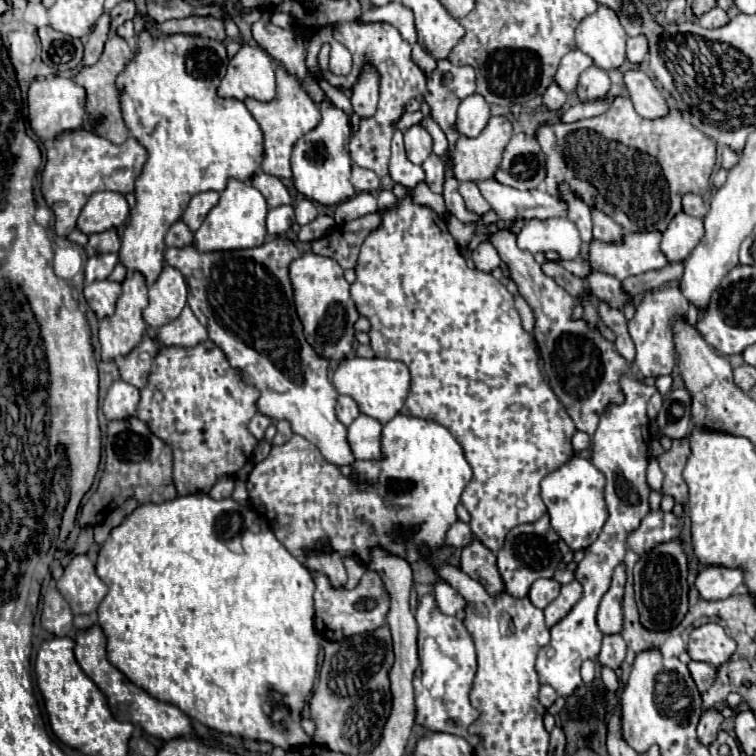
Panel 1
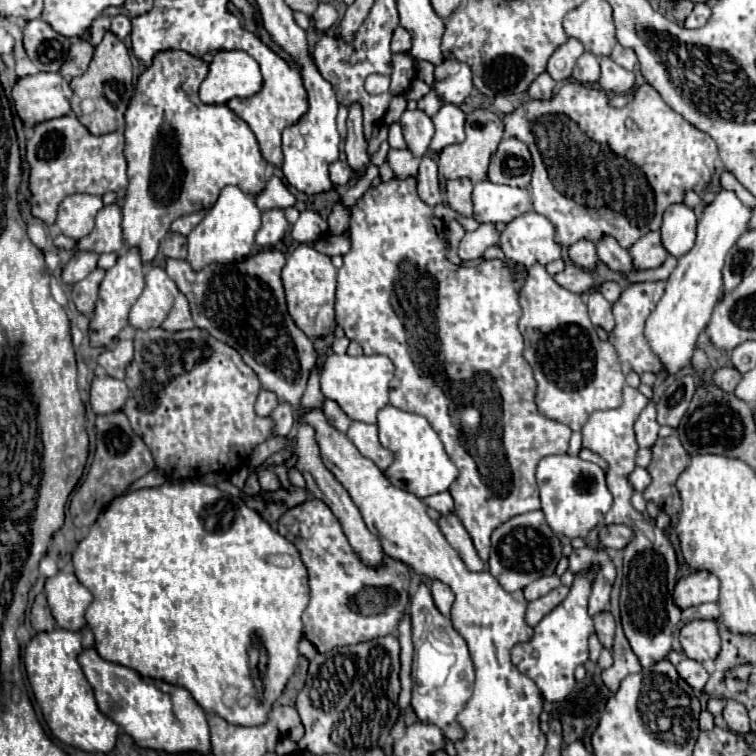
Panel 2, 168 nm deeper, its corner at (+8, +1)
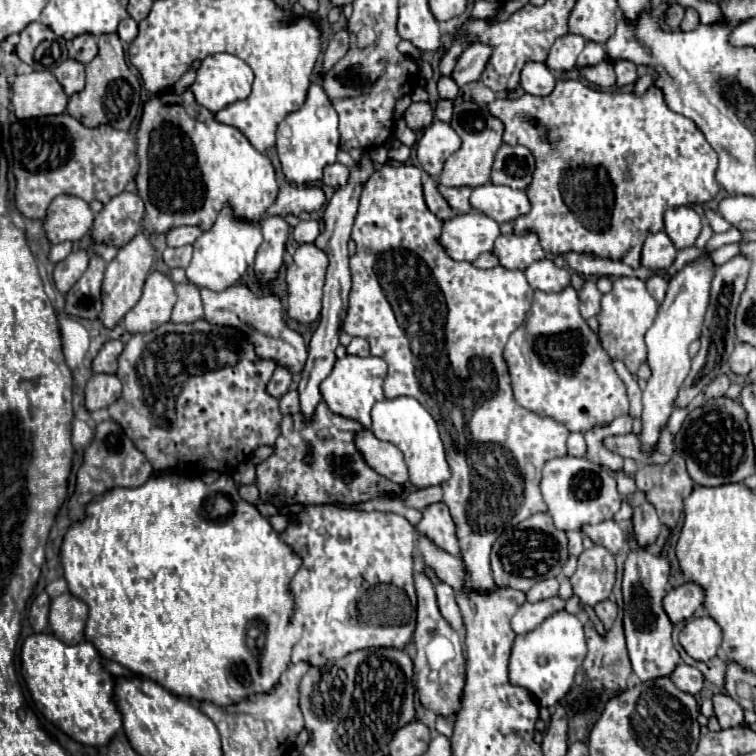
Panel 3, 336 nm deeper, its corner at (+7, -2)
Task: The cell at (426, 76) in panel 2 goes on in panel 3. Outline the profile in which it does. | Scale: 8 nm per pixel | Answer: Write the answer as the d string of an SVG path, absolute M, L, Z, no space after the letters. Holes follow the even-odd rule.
M438 99L434 107L434 117L440 121L448 121L452 117L452 107L454 107L452 99Z

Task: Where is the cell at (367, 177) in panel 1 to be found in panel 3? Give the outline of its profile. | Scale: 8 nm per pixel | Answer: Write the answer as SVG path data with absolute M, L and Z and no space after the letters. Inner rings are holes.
M332 163L324 167L322 181L330 187L344 187L348 181L348 167L342 163Z

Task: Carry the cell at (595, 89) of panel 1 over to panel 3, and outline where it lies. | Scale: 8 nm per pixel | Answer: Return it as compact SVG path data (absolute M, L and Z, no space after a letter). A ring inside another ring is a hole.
M586 43L584 51L582 51L582 53L580 53L580 57L578 57L578 69L598 65L598 63L600 63L600 61L604 61L604 59L606 59L606 53L604 53L604 47L602 47L602 45Z

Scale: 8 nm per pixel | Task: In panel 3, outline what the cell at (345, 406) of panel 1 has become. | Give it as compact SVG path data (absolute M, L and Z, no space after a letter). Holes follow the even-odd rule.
M322 401L316 407L316 417L310 425L302 423L300 415L286 415L280 423L280 437L274 445L274 455L256 467L262 501L270 503L358 503L380 497L384 491L400 493L402 485L380 477L372 471L358 449L354 447L354 435L364 427L352 419L336 415ZM308 445L312 445L312 463L302 463Z

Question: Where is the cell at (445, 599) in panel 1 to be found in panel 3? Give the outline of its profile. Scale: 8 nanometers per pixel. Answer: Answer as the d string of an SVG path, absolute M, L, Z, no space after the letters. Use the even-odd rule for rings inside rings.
M438 583L436 585L436 597L438 597L438 607L440 607L442 617L452 625L452 629L462 633L462 617L460 617L460 609L456 605L452 587L448 587L444 583Z

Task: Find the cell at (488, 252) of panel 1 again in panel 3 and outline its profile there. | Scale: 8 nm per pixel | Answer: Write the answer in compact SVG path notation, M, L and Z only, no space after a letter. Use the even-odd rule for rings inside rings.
M482 213L456 215L442 225L440 243L454 261L474 261L478 255L492 251L500 237L500 225Z

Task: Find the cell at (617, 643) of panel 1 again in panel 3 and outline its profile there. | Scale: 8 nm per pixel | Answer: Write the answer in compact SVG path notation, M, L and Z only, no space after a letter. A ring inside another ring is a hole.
M602 601L600 605L594 607L594 613L600 617L604 629L610 629L612 623L614 623L614 617L616 617L616 613L618 613L618 607L616 607L614 601Z

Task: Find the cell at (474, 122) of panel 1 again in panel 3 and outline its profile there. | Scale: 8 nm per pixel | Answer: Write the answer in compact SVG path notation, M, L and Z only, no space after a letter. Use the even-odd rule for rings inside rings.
M434 119L434 123L418 139L418 145L416 145L418 161L426 173L438 177L444 161L454 151L458 151L460 145L462 141L458 133L452 129L452 125L446 121Z

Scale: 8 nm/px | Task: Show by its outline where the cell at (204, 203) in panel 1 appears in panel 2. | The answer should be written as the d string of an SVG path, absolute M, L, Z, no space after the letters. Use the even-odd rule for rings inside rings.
M201 210L201 212L195 212L195 214L191 214L191 216L181 216L181 218L177 218L177 220L171 224L171 232L177 232L177 234L187 236L187 234L203 220L203 216L205 216L203 210Z

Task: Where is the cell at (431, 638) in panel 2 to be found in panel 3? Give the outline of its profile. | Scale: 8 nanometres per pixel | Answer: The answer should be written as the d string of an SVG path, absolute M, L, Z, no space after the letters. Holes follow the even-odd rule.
M424 573L416 575L416 593L418 593L418 609L416 609L416 631L414 631L414 645L418 649L418 655L414 659L416 663L416 691L420 697L420 703L434 711L436 715L450 717L456 715L462 707L462 693L464 693L464 667L466 657L462 651L460 635L444 621L444 617L438 611L434 585Z

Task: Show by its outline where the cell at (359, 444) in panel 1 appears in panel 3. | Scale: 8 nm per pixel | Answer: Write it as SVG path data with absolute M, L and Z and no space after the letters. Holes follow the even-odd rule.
M364 429L354 439L356 449L362 453L364 461L382 477L404 485L408 481L408 469L400 449L392 443L376 439L370 429Z

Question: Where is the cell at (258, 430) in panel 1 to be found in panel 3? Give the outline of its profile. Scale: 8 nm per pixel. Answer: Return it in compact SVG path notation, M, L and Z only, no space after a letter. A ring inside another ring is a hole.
M276 369L274 375L272 375L272 379L270 379L270 383L268 383L268 387L266 387L266 391L272 397L280 399L288 391L290 383L292 383L292 375L290 373L284 373L284 369Z

